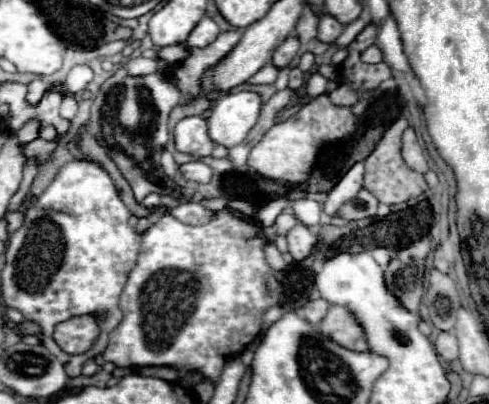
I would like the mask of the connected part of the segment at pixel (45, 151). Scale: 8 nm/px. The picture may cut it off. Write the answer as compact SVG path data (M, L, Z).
M41 135L27 145L27 159L35 159L37 165L49 163L53 159L53 153L57 149L57 141L45 141Z

